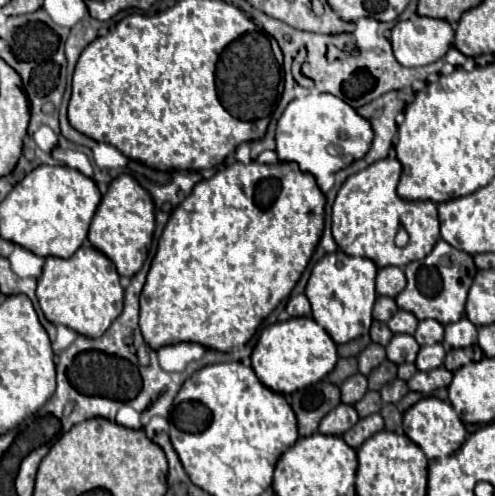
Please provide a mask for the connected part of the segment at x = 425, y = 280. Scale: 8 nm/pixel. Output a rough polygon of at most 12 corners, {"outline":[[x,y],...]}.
{"outline":[[439,240],[395,298],[417,320],[463,318],[473,256]]}

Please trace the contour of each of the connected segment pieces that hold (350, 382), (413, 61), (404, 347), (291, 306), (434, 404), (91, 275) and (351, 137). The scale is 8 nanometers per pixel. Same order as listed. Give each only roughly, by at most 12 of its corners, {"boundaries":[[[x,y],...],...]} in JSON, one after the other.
{"boundaries":[[[355,374],[341,384],[341,402],[355,404],[367,392],[367,378]],[[427,16],[391,30],[403,66],[427,66],[447,54],[455,30]],[[395,334],[387,346],[393,364],[415,362],[419,344],[409,334]],[[305,294],[287,302],[289,316],[311,316],[311,304]],[[423,398],[403,414],[405,436],[429,460],[451,456],[467,430],[453,406]],[[85,244],[49,256],[37,300],[51,324],[97,338],[121,314],[113,262]],[[333,94],[295,98],[277,156],[329,192],[373,130]]]}

